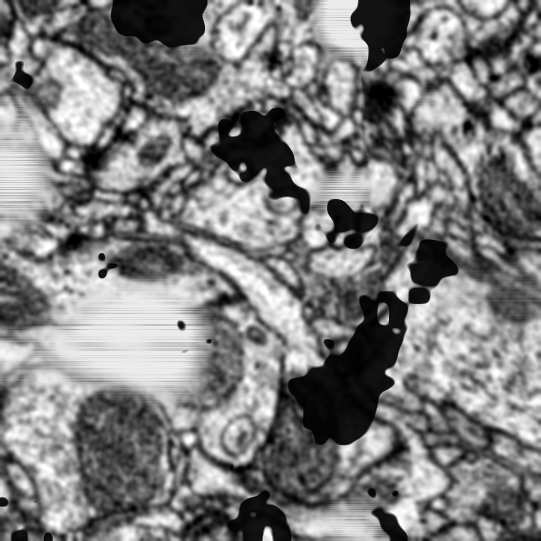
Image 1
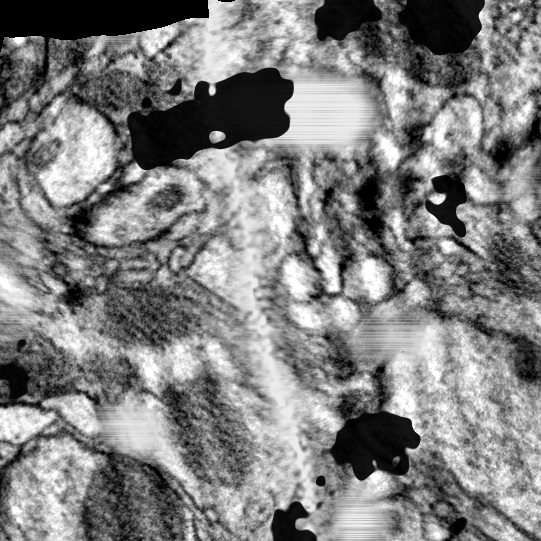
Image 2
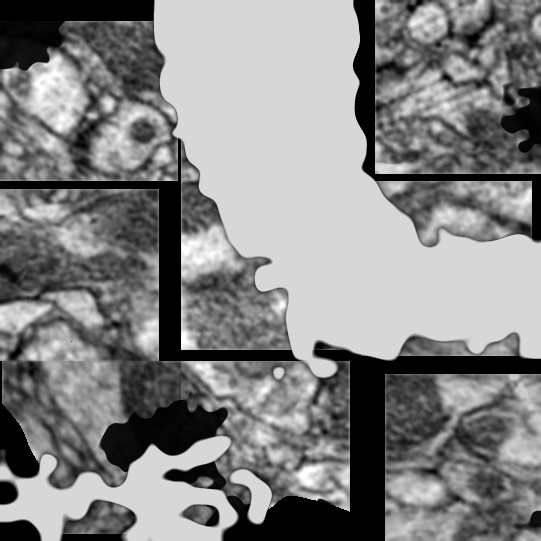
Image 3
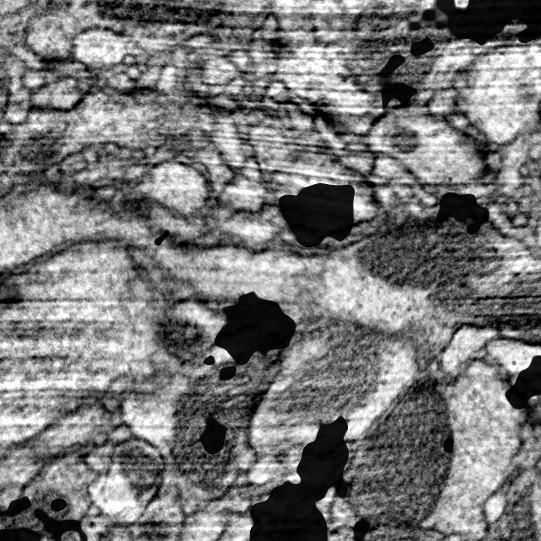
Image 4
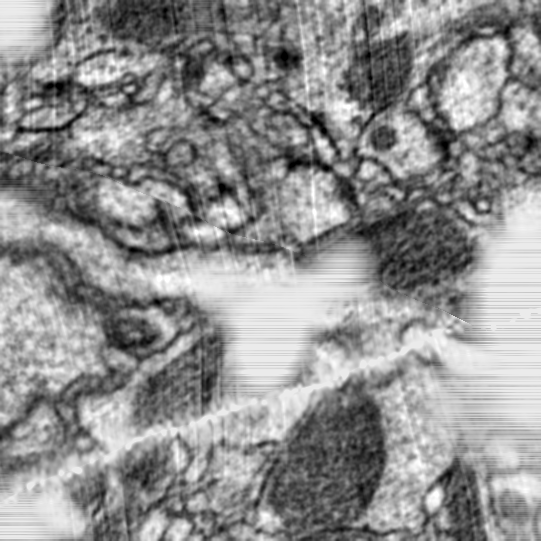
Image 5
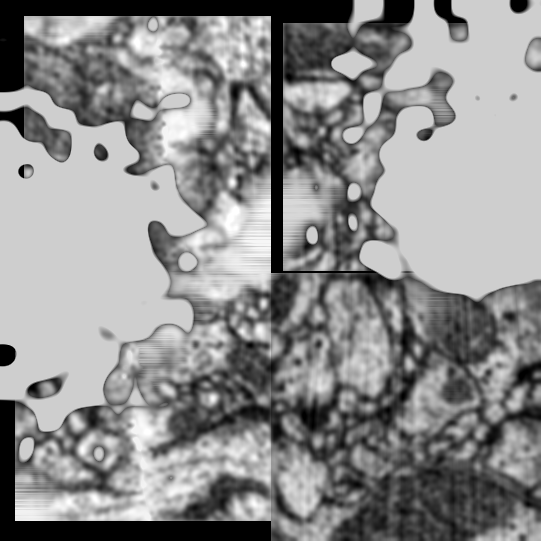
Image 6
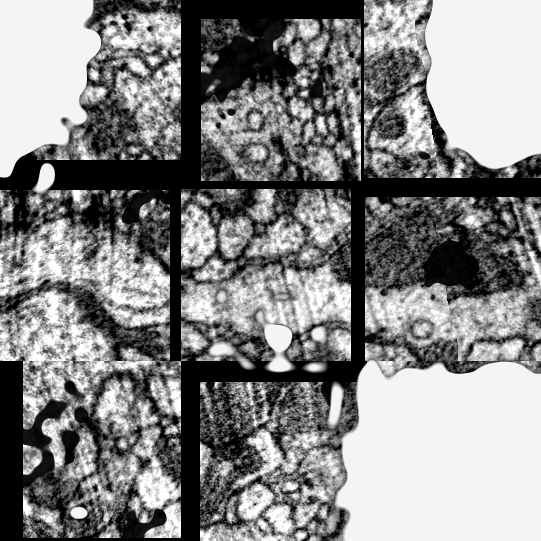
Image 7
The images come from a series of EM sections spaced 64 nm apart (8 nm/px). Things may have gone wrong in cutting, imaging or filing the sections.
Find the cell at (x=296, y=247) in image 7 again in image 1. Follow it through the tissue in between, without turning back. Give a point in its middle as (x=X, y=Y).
(x=347, y=263)

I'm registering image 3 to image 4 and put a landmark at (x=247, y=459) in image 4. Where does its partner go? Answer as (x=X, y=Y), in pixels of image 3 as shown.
(x=314, y=412)

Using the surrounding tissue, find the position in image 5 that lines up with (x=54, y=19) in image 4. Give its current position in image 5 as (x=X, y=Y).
(x=59, y=49)

